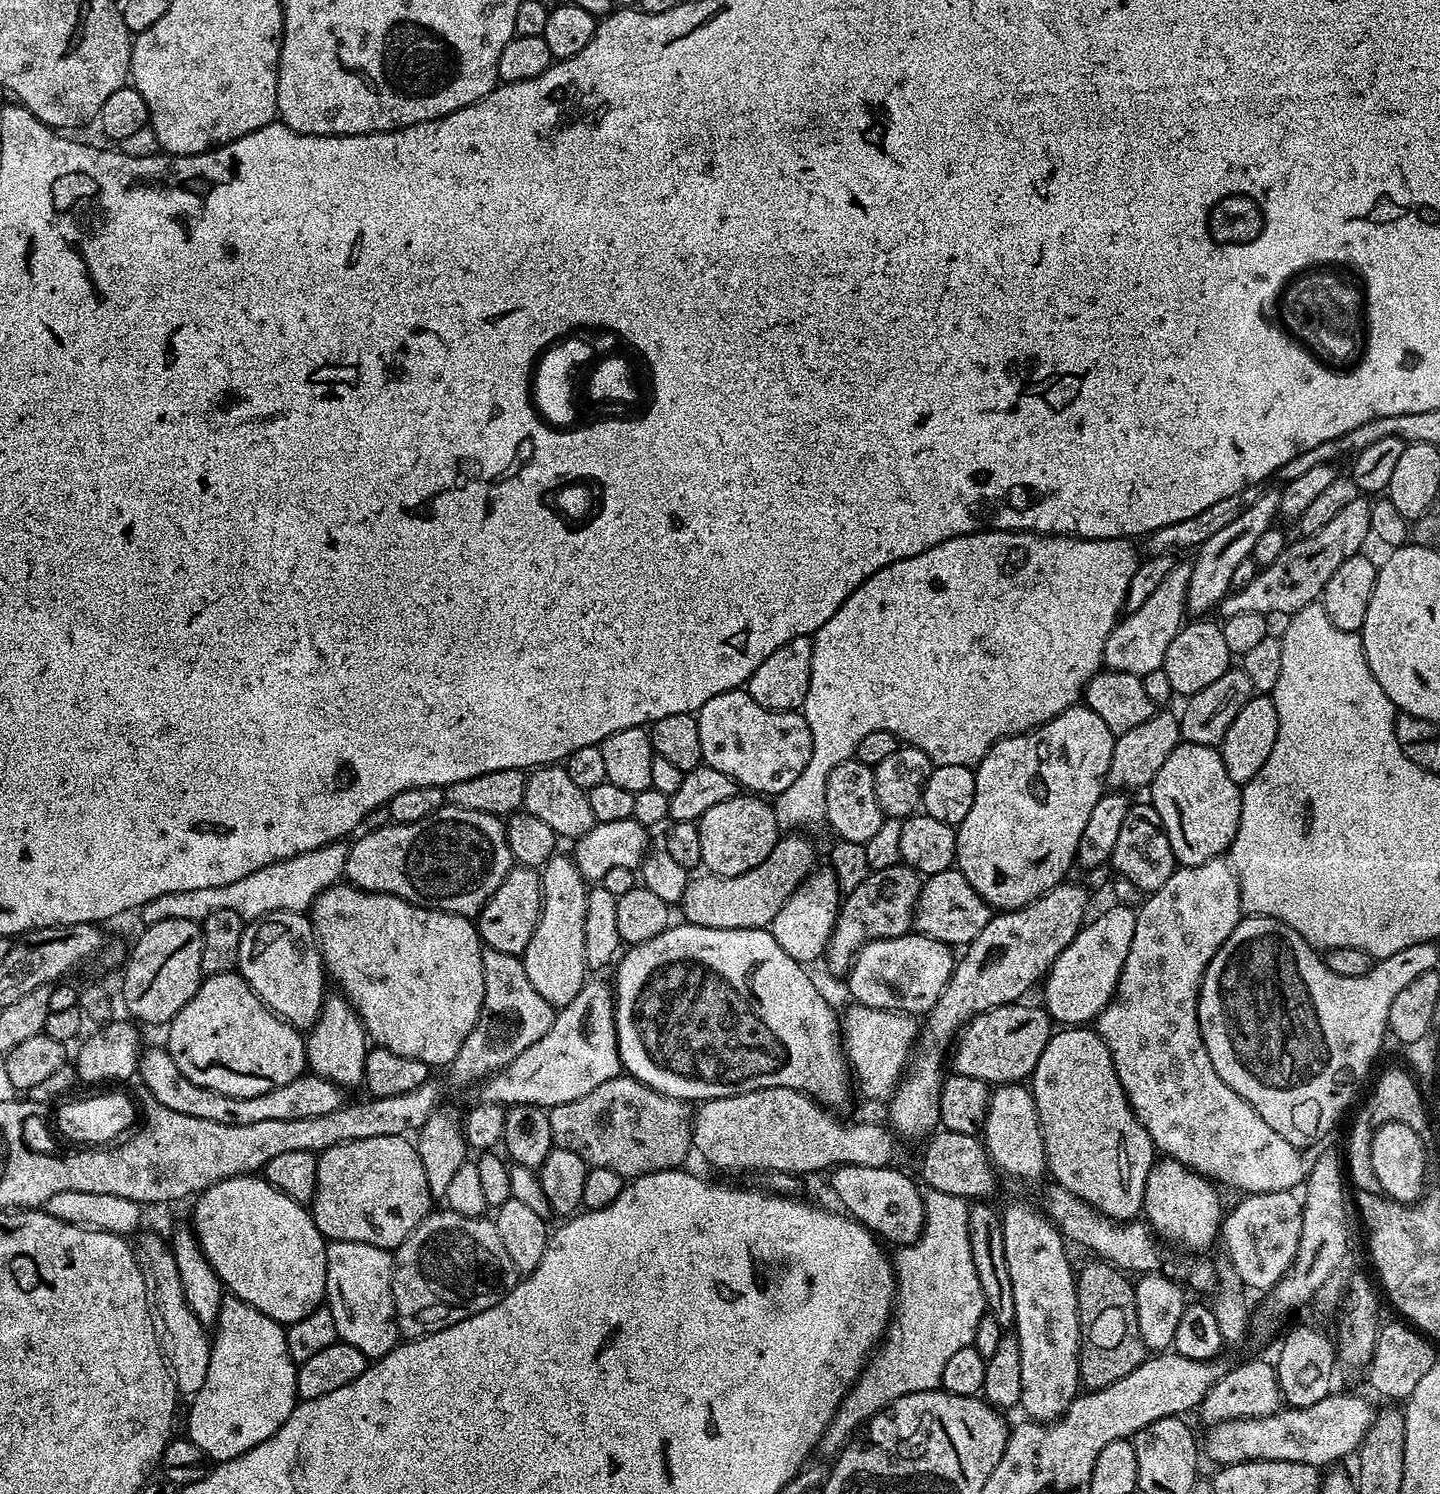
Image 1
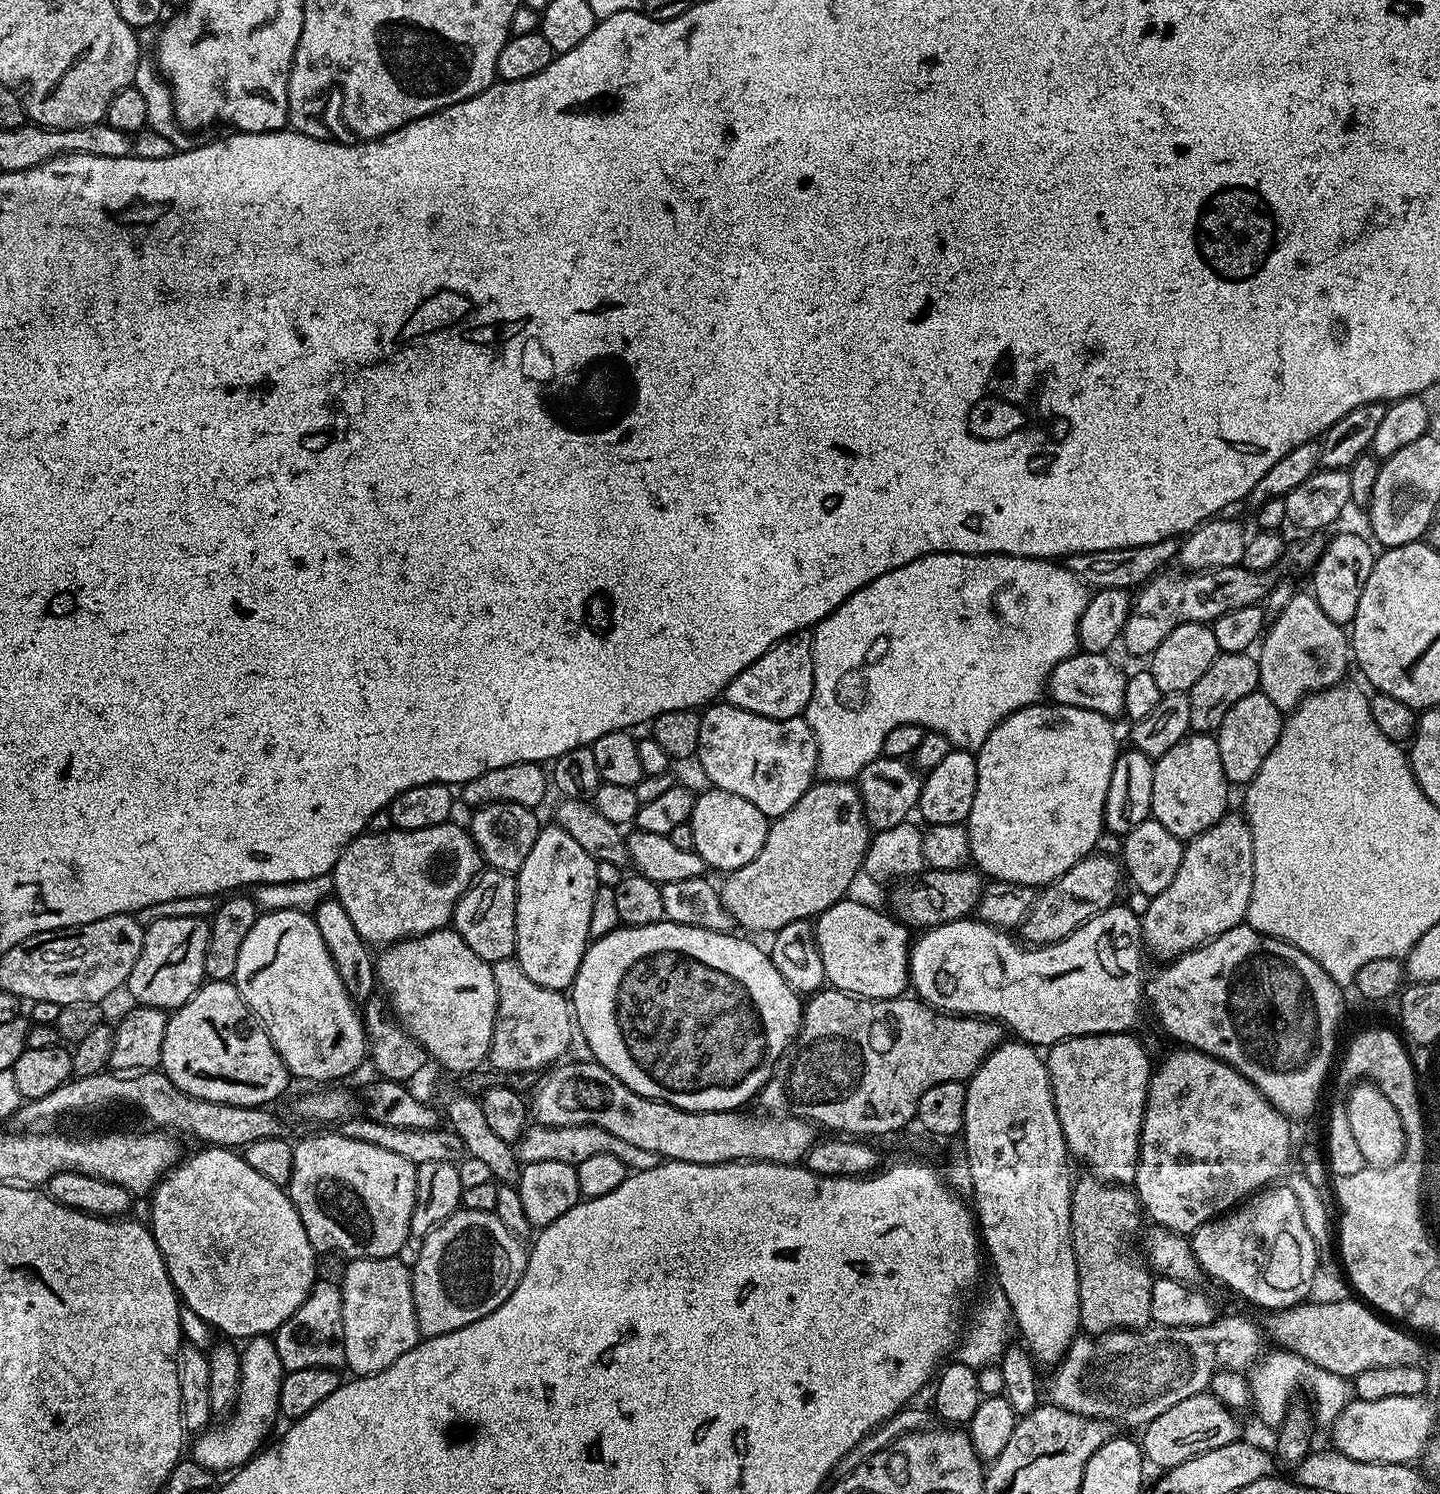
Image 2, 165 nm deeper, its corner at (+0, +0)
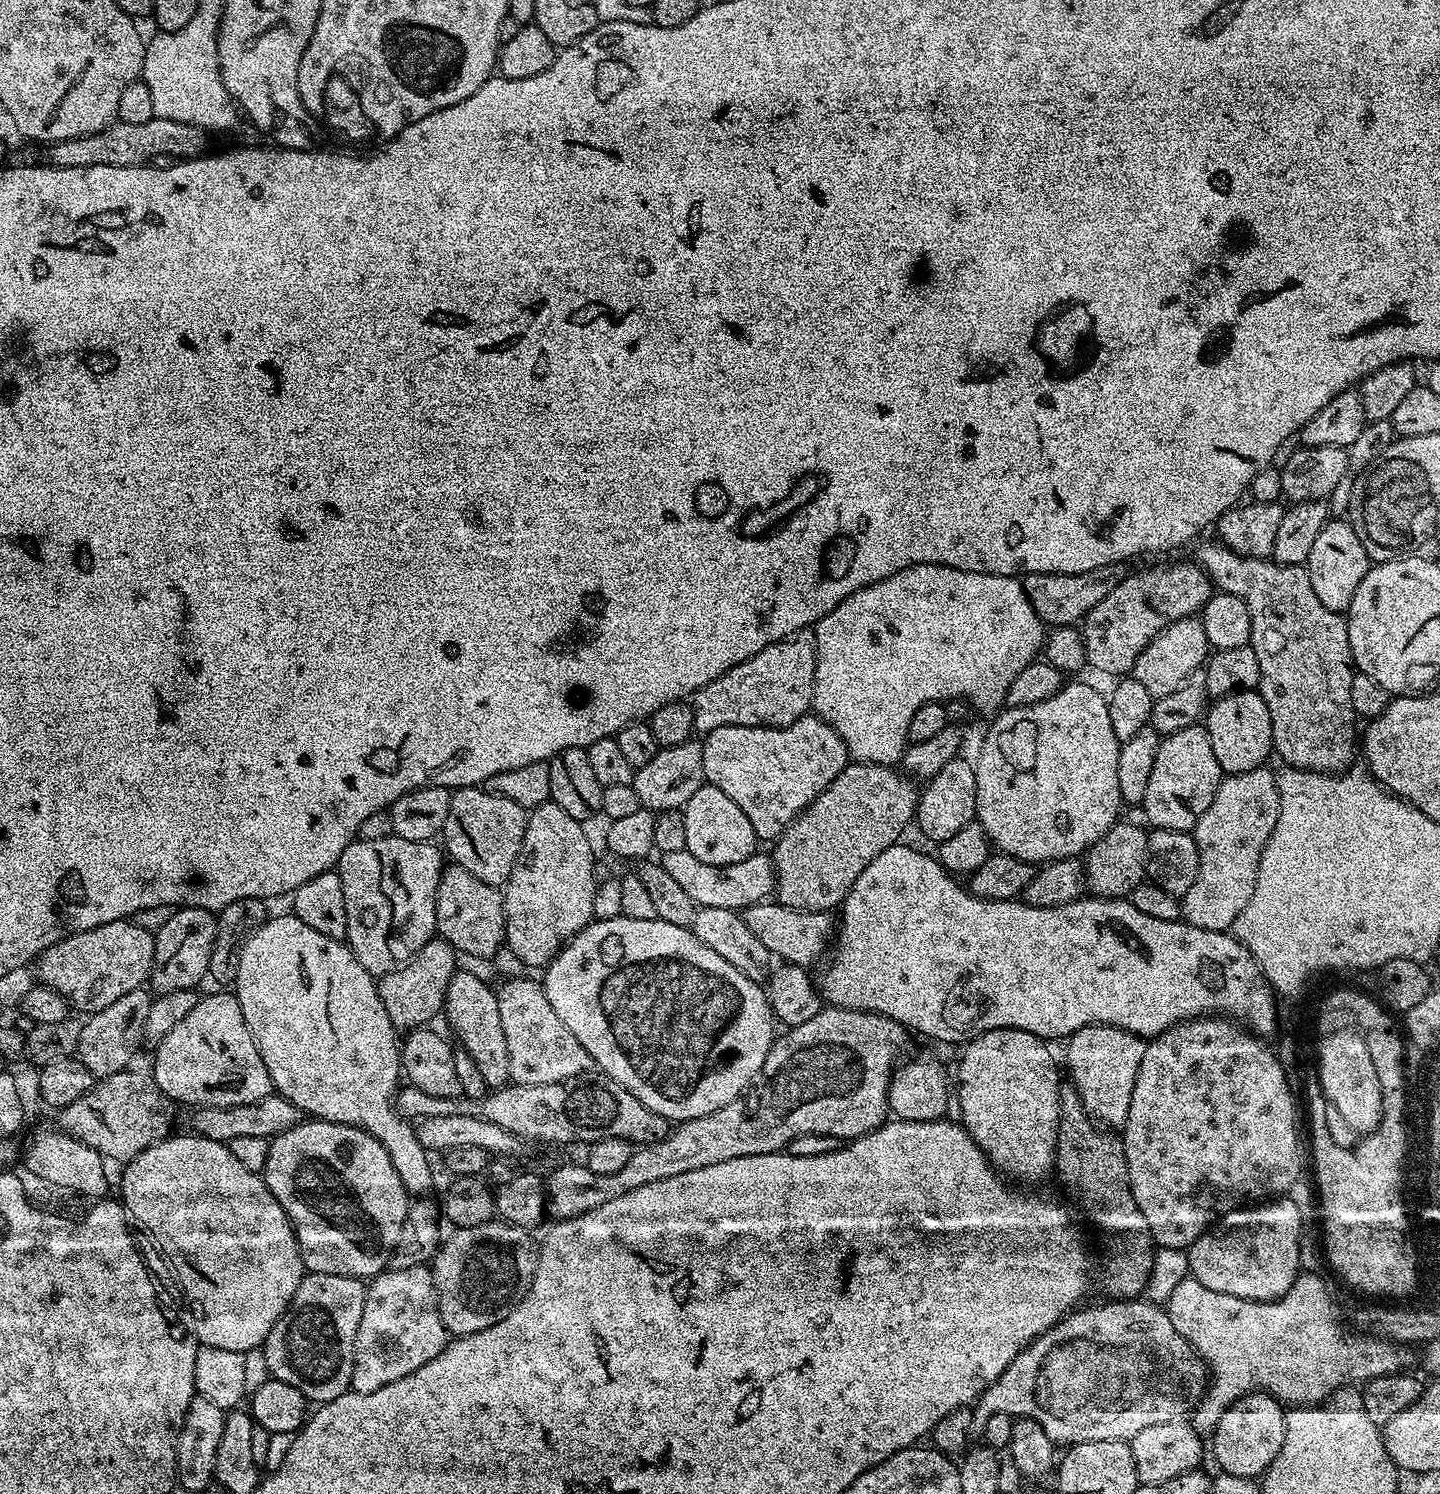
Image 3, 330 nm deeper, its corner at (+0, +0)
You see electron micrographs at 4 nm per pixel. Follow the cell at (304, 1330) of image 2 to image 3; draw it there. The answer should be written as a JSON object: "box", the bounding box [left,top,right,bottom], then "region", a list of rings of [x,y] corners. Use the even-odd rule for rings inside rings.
{"box":[262,1272,365,1406],"region":[[[317,1272],[304,1275],[290,1306],[284,1311],[282,1318],[278,1318],[274,1330],[270,1330],[270,1334],[264,1339],[262,1347],[266,1354],[269,1377],[290,1382],[290,1386],[298,1386],[304,1397],[316,1406],[346,1394],[352,1386],[354,1338],[358,1338],[358,1326],[362,1322],[365,1291],[365,1281],[355,1276]]]}

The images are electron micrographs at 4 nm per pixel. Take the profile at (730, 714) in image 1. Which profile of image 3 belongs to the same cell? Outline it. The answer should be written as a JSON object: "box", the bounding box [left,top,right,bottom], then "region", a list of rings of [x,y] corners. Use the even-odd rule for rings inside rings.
{"box":[702,714,850,842],"region":[[[815,714],[798,718],[789,728],[718,726],[718,730],[703,737],[702,743],[705,781],[718,786],[722,794],[728,795],[737,806],[742,806],[742,814],[750,818],[750,826],[754,826],[761,841],[772,842],[779,838],[808,804],[827,790],[830,782],[834,782],[834,778],[838,778],[838,774],[842,774],[844,767],[850,763],[848,747],[844,745],[842,738]]]}

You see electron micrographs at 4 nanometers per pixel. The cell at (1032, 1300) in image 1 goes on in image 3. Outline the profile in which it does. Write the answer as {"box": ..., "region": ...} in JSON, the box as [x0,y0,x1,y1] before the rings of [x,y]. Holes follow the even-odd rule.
{"box":[954,1028,1062,1186],"region":[[[995,1028],[989,1032],[984,1032],[980,1036],[976,1036],[973,1040],[969,1040],[963,1045],[964,1052],[958,1056],[958,1078],[954,1083],[954,1089],[958,1094],[958,1099],[962,1102],[962,1123],[964,1129],[968,1131],[974,1138],[974,1142],[984,1151],[988,1157],[989,1164],[996,1169],[997,1172],[1005,1177],[1011,1178],[1013,1181],[1025,1180],[1025,1185],[1036,1186],[1039,1180],[1044,1180],[1054,1172],[1056,1162],[1056,1143],[1058,1142],[1058,1118],[1060,1117],[1060,1086],[1062,1083],[1062,1072],[1056,1069],[1056,1060],[1052,1057],[1052,1052],[1047,1043],[1041,1040],[1039,1036],[1030,1034],[1026,1030],[1018,1030],[1017,1028]]]}

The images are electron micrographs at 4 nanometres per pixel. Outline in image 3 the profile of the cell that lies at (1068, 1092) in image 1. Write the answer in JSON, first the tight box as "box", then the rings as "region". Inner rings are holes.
{"box":[1066,1024,1146,1130],"region":[[[1087,1024],[1067,1037],[1067,1044],[1066,1076],[1080,1095],[1080,1105],[1101,1125],[1112,1130],[1123,1129],[1130,1098],[1134,1098],[1134,1078],[1138,1078],[1138,1066],[1142,1066],[1142,1054],[1146,1054],[1145,1037],[1109,1024]]]}

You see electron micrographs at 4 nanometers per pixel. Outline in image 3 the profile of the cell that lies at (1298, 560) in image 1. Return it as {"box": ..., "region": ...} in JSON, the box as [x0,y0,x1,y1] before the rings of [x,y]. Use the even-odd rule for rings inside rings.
{"box":[1082,562,1214,678],"region":[[[1191,562],[1192,564],[1160,564],[1157,568],[1148,568],[1145,572],[1140,572],[1137,576],[1132,574],[1125,575],[1118,586],[1114,586],[1114,590],[1110,590],[1110,594],[1106,594],[1106,598],[1102,598],[1102,602],[1098,602],[1098,606],[1094,606],[1094,610],[1090,610],[1088,615],[1082,621],[1082,635],[1084,638],[1084,649],[1086,650],[1086,658],[1088,659],[1088,668],[1094,670],[1097,668],[1100,672],[1105,672],[1111,678],[1120,678],[1125,674],[1131,673],[1134,662],[1138,662],[1138,654],[1142,654],[1142,650],[1146,650],[1146,646],[1150,646],[1150,642],[1154,639],[1161,630],[1166,626],[1170,626],[1176,620],[1181,620],[1187,616],[1196,616],[1204,607],[1211,596],[1214,595],[1214,585],[1207,572],[1200,567],[1199,563]]]}

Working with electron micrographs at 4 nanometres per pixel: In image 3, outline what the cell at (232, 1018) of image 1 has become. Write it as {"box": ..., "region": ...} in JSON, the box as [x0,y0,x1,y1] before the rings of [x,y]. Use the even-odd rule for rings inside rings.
{"box":[150,990,273,1108],"region":[[[216,990],[209,996],[201,995],[196,1001],[194,1010],[166,1034],[162,1043],[155,1045],[156,1061],[152,1064],[150,1075],[169,1100],[191,1106],[205,1108],[229,1108],[242,1106],[246,1102],[258,1102],[258,1098],[273,1095],[272,1079],[266,1070],[266,1062],[262,1062],[262,1054],[246,1026],[246,1018],[242,1018],[242,1006],[238,1006],[238,998],[228,990]]]}

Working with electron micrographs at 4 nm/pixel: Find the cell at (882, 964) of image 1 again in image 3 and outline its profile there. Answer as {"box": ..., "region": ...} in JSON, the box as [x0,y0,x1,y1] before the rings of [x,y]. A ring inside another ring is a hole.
{"box":[742,902,834,966],"region":[[[761,902],[743,909],[742,915],[752,933],[766,946],[773,957],[785,964],[812,966],[820,955],[829,951],[834,940],[832,912],[796,912],[779,902]]]}

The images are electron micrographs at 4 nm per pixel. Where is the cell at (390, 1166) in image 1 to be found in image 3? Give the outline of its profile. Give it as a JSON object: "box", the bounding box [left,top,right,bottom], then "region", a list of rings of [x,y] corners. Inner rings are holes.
{"box":[262,1119,410,1278],"region":[[[305,1119],[290,1130],[272,1137],[270,1154],[266,1154],[266,1166],[262,1175],[270,1194],[274,1194],[274,1198],[278,1198],[278,1206],[282,1206],[282,1210],[286,1210],[286,1214],[290,1218],[296,1241],[300,1247],[300,1257],[308,1272],[371,1278],[380,1275],[389,1267],[392,1251],[398,1242],[398,1234],[402,1234],[402,1222],[406,1222],[410,1193],[402,1186],[402,1178],[398,1178],[398,1170],[394,1170],[394,1162],[390,1162],[390,1154],[384,1148],[384,1144],[375,1140],[363,1128],[353,1128],[351,1124],[335,1124],[329,1120]]]}

